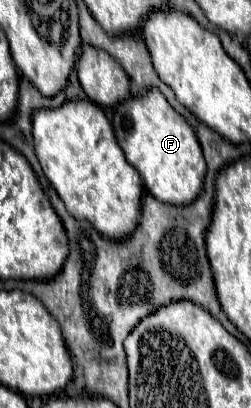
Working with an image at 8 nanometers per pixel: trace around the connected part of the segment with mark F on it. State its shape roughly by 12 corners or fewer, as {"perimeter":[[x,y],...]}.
{"perimeter":[[160,92],[114,108],[114,132],[146,190],[192,204],[206,162]]}

